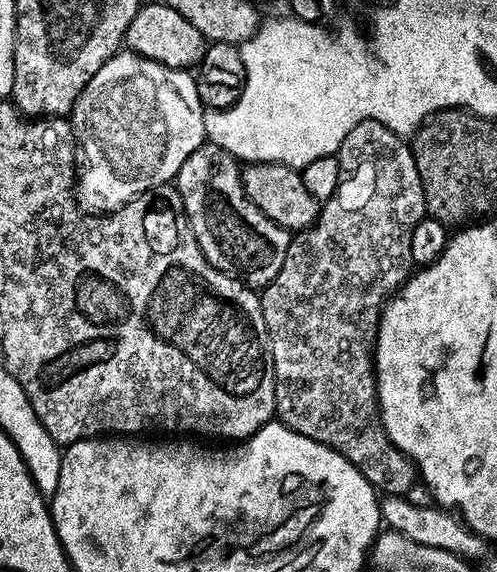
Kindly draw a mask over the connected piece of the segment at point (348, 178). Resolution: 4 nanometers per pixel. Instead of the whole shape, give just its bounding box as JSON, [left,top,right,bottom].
[260,121,426,497]

